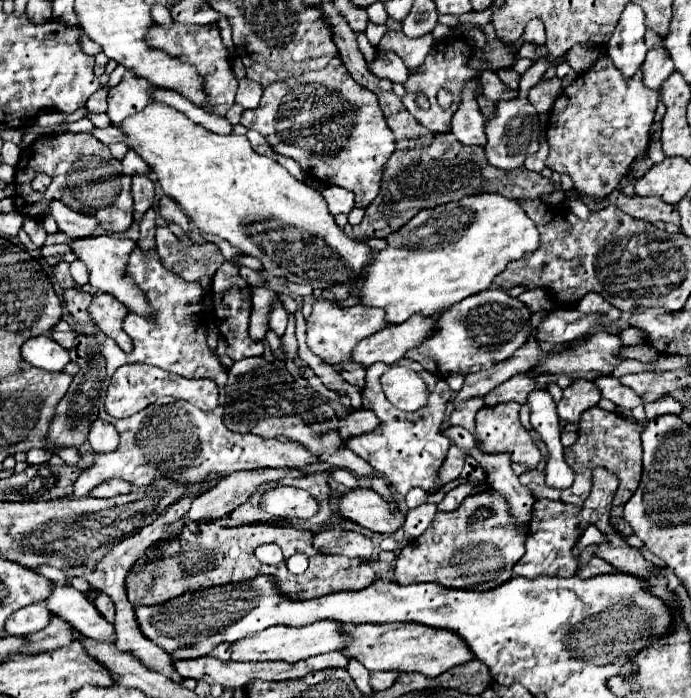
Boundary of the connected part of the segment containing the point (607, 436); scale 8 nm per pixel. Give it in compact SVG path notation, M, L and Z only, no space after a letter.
M598 406L588 408L582 416L580 416L580 430L578 432L590 432L590 434L582 434L578 436L578 440L564 448L564 460L566 464L574 470L574 484L566 490L562 490L562 500L582 506L584 500L590 494L590 486L592 486L592 470L596 466L604 466L610 472L616 472L620 478L620 488L614 496L614 504L612 504L612 526L622 532L622 536L630 536L634 534L632 528L622 520L622 508L626 504L626 500L630 500L630 496L636 492L638 484L640 484L640 476L642 476L642 442L640 442L640 434L642 434L644 424L634 422L634 420L626 420L614 412L606 412Z

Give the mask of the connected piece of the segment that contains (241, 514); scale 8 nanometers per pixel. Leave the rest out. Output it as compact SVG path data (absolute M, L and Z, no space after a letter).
M266 484L266 486L260 486L250 498L248 498L248 502L244 502L244 504L240 504L234 512L232 512L232 522L238 526L238 524L258 524L261 522L276 522L276 520L272 520L267 513L262 512L260 506L258 506L258 502L260 502L260 496L268 490L270 486Z

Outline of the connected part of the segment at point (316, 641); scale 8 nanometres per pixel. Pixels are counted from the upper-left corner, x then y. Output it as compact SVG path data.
M322 620L322 622L314 622L310 626L302 626L302 628L290 628L290 626L272 626L266 628L258 634L246 636L238 642L232 644L232 660L234 662L274 662L274 660L282 660L288 664L296 664L300 660L306 660L310 656L318 656L318 654L326 654L332 650L342 650L348 636L340 632L338 622L332 620Z

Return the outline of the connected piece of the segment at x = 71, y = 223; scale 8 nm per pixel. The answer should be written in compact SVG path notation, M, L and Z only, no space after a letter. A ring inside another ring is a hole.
M54 200L50 202L50 214L52 218L56 220L58 228L68 234L70 238L86 238L86 236L92 236L96 226L98 226L98 220L94 216L86 216L86 214L80 214L72 208L68 208L66 204Z

